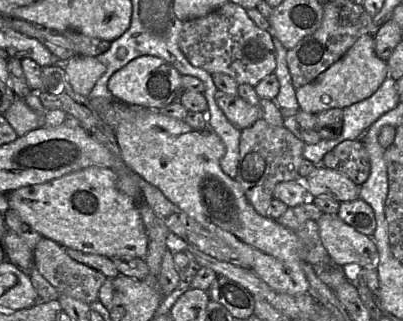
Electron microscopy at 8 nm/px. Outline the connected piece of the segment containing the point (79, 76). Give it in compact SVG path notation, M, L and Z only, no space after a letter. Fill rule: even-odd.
M75 55L65 62L64 70L73 90L88 97L106 67L96 57Z

